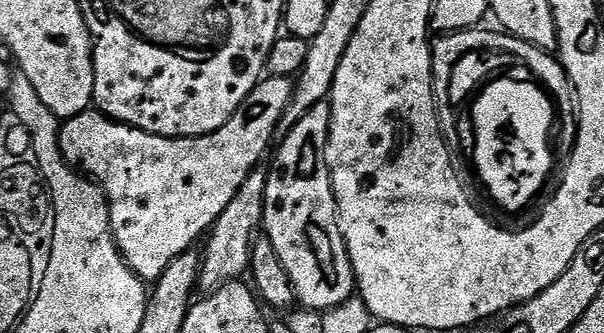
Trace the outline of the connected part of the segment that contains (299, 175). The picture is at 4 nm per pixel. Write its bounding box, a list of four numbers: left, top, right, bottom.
[263,100,355,311]

